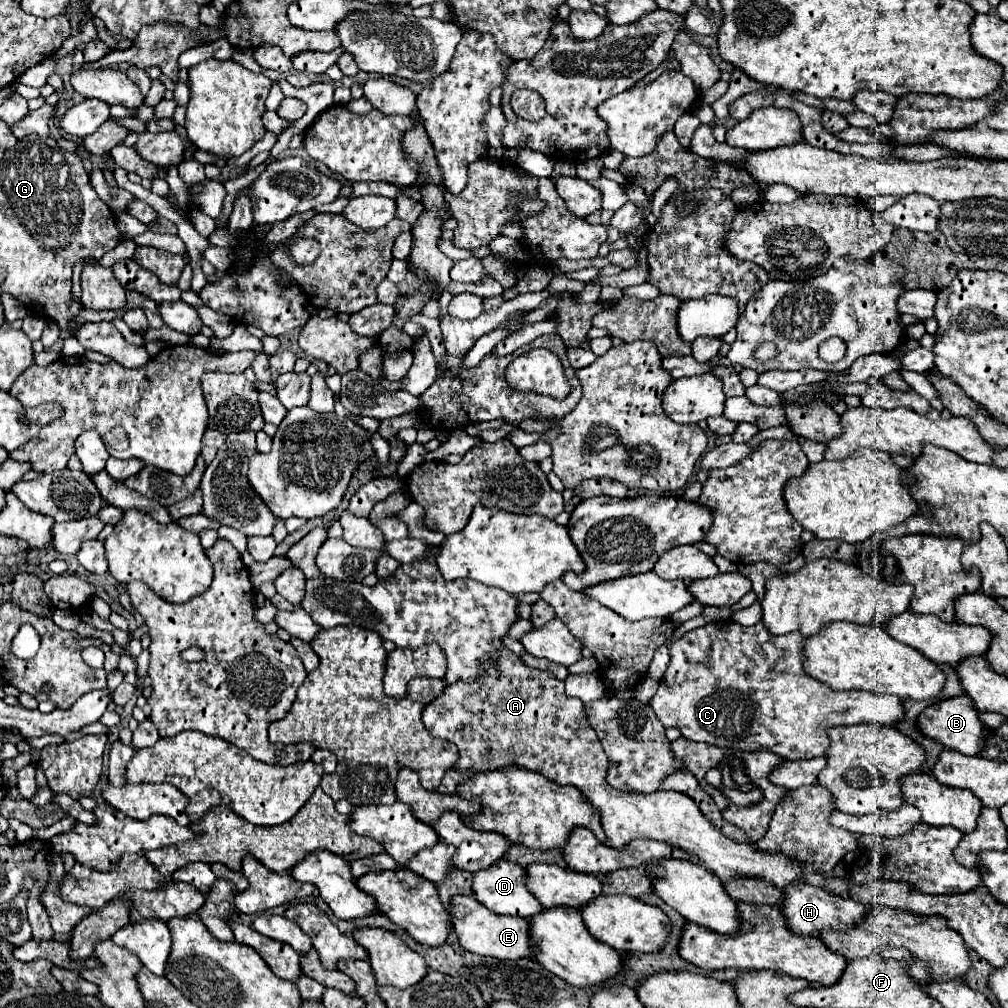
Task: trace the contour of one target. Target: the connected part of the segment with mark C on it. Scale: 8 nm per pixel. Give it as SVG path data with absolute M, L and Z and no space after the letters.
M731 619L707 623L685 633L669 647L669 667L649 705L663 727L677 727L681 729L683 737L691 741L703 741L709 745L741 751L767 749L781 755L785 761L823 757L831 743L825 731L829 727L855 725L863 721L893 727L905 719L905 707L897 695L833 691L827 683L813 679L803 667L805 641L807 637L803 637L799 631L779 637L771 635L763 623L753 627L743 627Z

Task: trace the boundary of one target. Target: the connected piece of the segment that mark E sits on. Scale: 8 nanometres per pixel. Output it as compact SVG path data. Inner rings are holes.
M455 895L451 899L451 923L459 937L459 943L463 949L477 953L477 955L491 955L503 961L519 961L519 959L533 959L535 951L531 949L531 933L529 933L529 921L521 917L507 917L497 915L489 911L483 903L477 899Z

